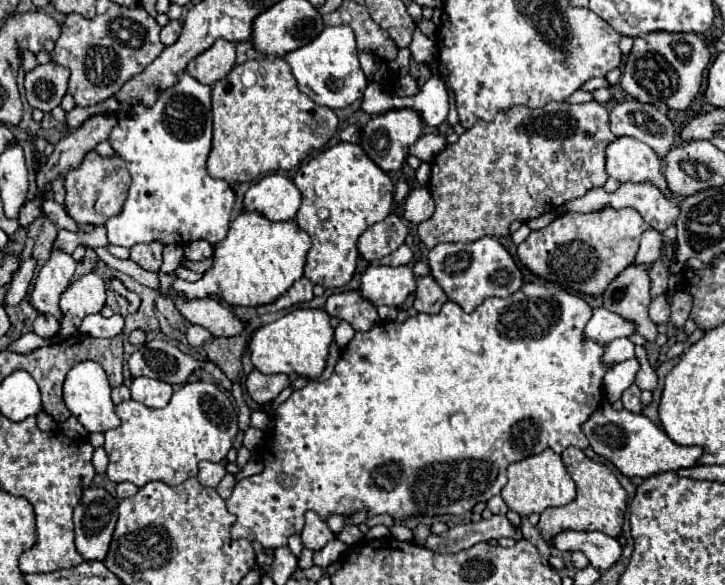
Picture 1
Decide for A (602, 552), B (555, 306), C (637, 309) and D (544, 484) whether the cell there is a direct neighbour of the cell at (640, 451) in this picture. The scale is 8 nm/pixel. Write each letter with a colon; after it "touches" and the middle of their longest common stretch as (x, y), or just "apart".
A: apart
B: touches (585, 422)
C: apart
D: apart

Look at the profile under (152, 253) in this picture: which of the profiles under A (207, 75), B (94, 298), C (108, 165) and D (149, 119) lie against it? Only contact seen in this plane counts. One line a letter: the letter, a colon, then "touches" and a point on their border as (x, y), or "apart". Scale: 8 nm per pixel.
A: apart
B: apart
C: apart
D: touches (147, 242)

